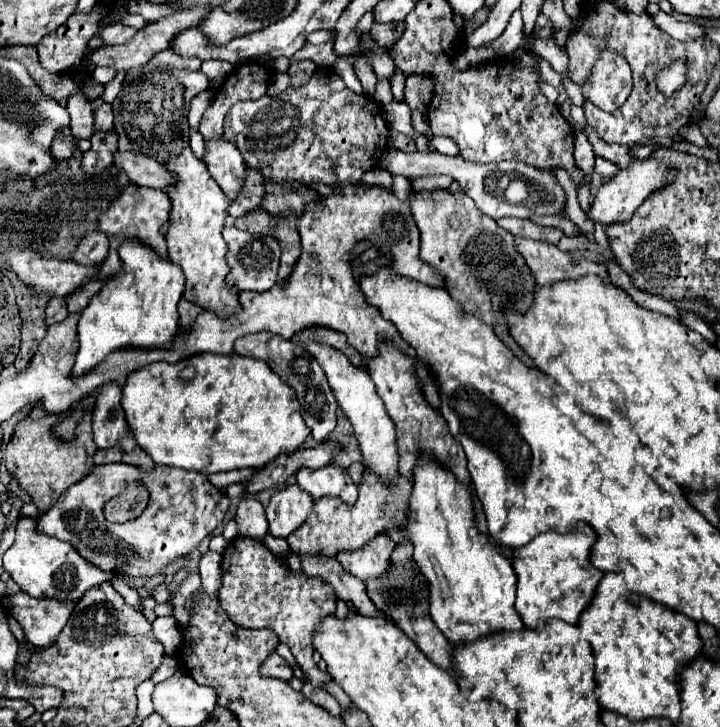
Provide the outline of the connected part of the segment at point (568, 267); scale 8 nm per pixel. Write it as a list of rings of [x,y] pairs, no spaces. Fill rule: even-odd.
[[[516,238],[514,248],[524,258],[526,266],[532,270],[532,276],[538,284],[550,284],[562,278],[580,278],[586,276],[586,272],[596,272],[604,280],[608,280],[606,268],[602,264],[588,260],[574,262],[568,252],[558,250],[558,246],[554,244]]]

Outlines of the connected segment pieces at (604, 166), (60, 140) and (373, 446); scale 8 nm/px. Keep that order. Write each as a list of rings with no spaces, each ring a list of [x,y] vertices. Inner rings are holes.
[[[596,157],[594,171],[603,175],[604,177],[611,178],[617,174],[619,168],[612,162],[604,160],[604,158]]]
[[[62,128],[62,130],[56,134],[54,142],[52,142],[52,148],[50,148],[50,154],[52,154],[52,158],[54,158],[56,162],[68,160],[68,158],[72,156],[74,140],[76,140],[76,138],[70,134],[70,130],[68,130],[68,128]]]
[[[304,344],[310,354],[314,354],[314,358],[318,358],[322,370],[326,372],[326,378],[330,382],[330,388],[340,404],[340,408],[344,410],[344,414],[348,416],[348,420],[354,426],[354,436],[360,444],[360,452],[364,456],[364,460],[368,462],[368,466],[376,472],[382,474],[382,478],[394,478],[394,474],[398,474],[398,454],[396,454],[396,446],[394,446],[394,424],[390,420],[390,416],[384,410],[384,402],[378,398],[374,384],[370,380],[370,374],[362,368],[362,370],[354,370],[354,366],[350,366],[350,362],[346,362],[346,358],[342,358],[342,354],[338,354],[338,350],[330,350],[330,346],[322,346],[322,344]]]

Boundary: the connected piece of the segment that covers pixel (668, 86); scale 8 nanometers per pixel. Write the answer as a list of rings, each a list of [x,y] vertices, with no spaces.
[[[678,60],[678,62],[672,62],[666,68],[656,70],[656,86],[658,86],[658,90],[666,98],[670,98],[674,92],[678,92],[686,84],[686,70],[688,70],[686,60]]]

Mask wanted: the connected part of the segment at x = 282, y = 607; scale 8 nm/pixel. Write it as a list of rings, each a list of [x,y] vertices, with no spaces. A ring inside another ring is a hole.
[[[238,534],[228,542],[222,554],[222,586],[218,590],[218,600],[236,626],[276,630],[280,642],[290,646],[296,662],[314,686],[322,688],[330,682],[330,674],[320,672],[312,660],[314,628],[322,618],[336,612],[336,596],[326,580],[306,576],[302,570],[292,572],[282,558],[266,548],[266,544]]]

